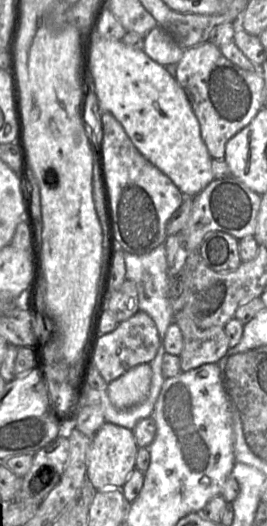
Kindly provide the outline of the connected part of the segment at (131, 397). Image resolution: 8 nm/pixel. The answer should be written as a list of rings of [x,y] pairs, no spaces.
[[[140,364],[108,383],[106,392],[115,408],[125,410],[146,400],[150,392],[151,380],[151,365]]]

